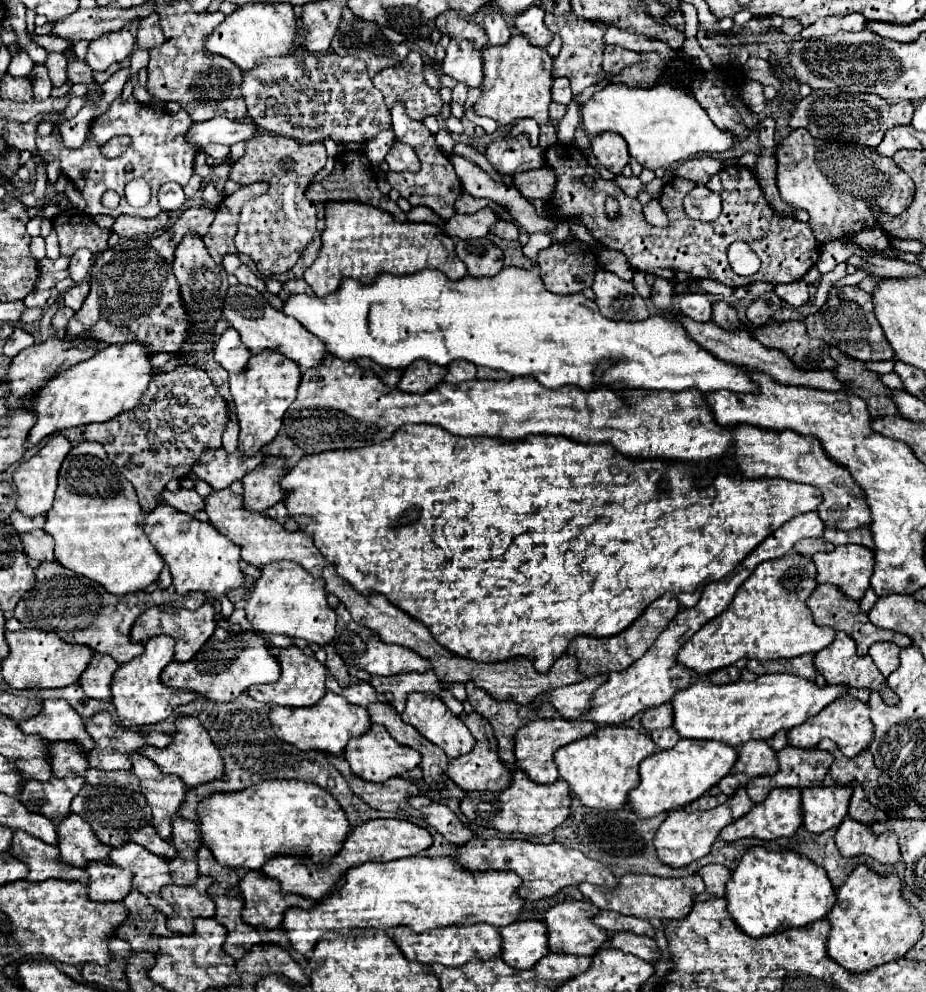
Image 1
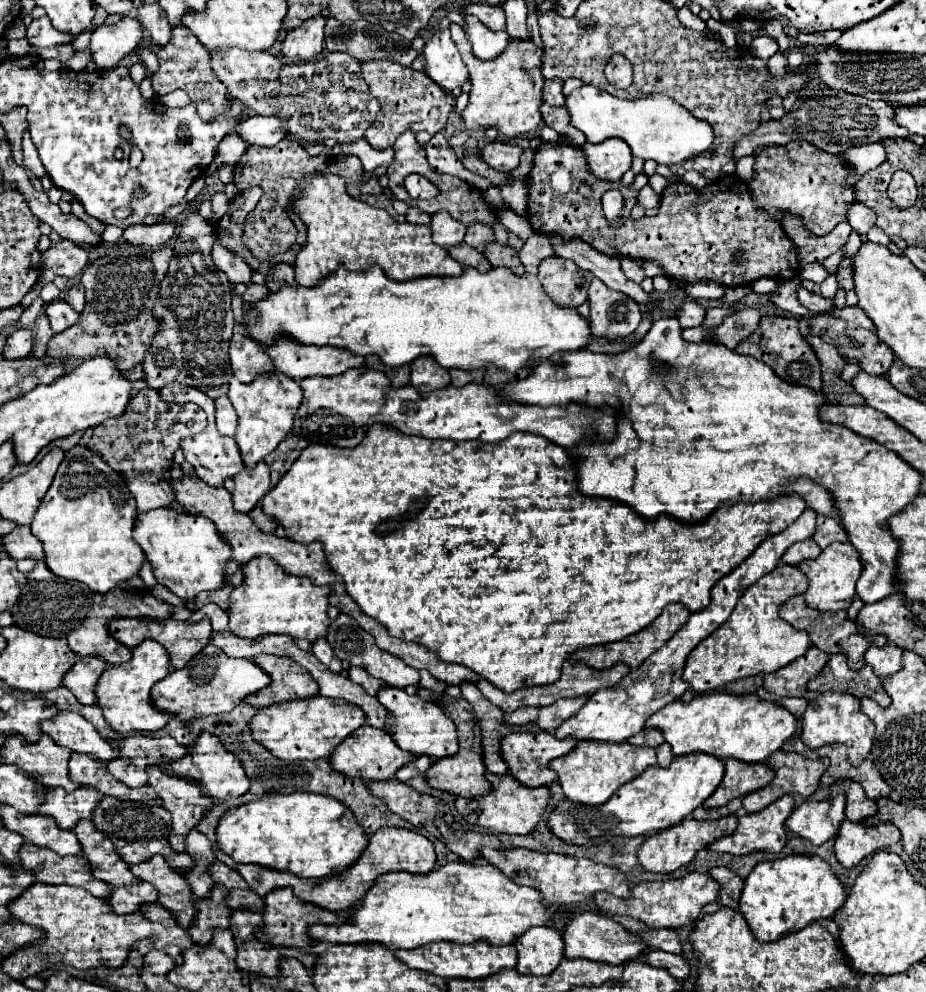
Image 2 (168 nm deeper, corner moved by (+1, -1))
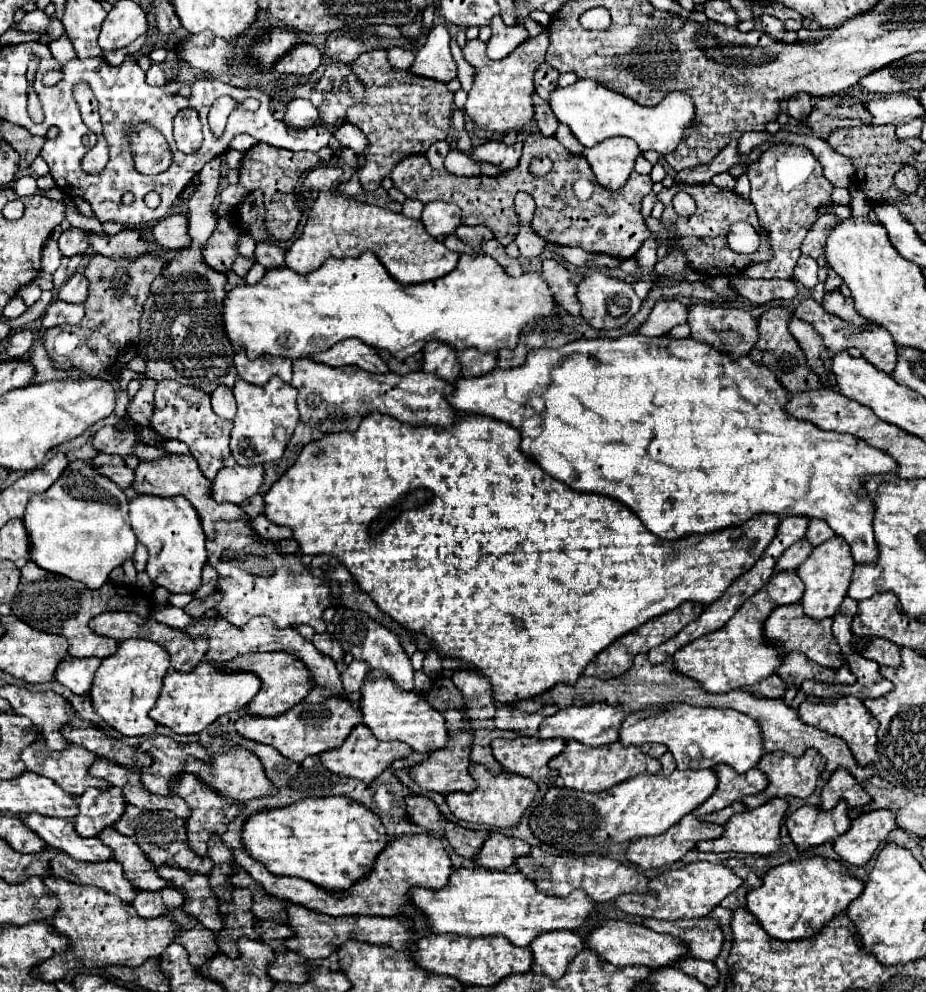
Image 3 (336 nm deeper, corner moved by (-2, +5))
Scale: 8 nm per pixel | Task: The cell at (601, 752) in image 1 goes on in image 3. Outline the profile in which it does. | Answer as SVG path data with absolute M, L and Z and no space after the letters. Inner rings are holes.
M567 741L561 755L551 759L549 767L557 769L565 787L575 791L605 791L629 777L635 777L641 773L653 775L661 771L661 763L657 759L643 755L639 747L623 747L619 745L619 741L603 747L587 747L577 741Z

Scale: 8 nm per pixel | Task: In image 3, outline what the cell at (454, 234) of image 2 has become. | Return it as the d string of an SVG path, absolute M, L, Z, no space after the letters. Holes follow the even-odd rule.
M433 201L423 207L421 221L431 237L443 239L449 233L455 233L455 229L461 225L461 211L455 203Z

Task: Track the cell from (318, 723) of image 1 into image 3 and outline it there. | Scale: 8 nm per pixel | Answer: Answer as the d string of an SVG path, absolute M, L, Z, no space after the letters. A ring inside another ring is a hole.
M315 686L304 701L297 703L295 707L291 707L289 711L285 711L277 717L255 717L249 713L243 715L235 723L235 731L245 739L251 739L251 741L257 741L263 745L271 745L283 757L299 763L309 755L319 755L323 751L337 749L349 737L351 729L363 721L359 707L351 705L345 699L329 699L336 696L326 688ZM320 698L324 698L323 701ZM318 699L319 701L316 701Z

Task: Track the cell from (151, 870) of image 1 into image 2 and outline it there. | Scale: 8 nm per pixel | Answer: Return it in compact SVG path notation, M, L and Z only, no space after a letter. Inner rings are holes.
M156 855L148 861L142 861L140 865L128 865L130 871L142 879L152 883L158 889L158 905L162 905L164 909L172 911L178 925L182 929L190 927L192 923L192 913L194 913L194 895L188 887L188 883L184 881L182 873L172 869L162 855Z

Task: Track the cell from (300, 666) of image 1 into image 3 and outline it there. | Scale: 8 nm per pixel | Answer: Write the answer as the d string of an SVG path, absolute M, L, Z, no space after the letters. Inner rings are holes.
M251 653L241 655L239 659L233 659L231 663L219 663L221 671L251 671L259 677L261 689L249 703L249 713L253 715L279 715L287 709L291 709L295 703L301 703L305 695L311 691L309 683L309 669L299 661L295 655L289 653Z

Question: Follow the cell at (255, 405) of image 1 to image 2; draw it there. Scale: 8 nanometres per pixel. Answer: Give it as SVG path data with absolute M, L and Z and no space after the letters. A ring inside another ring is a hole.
M262 373L252 383L240 383L238 379L232 379L228 397L238 413L236 443L242 461L246 467L254 467L290 433L292 419L302 401L302 387L298 385L298 381L294 381L292 377L284 377L282 373Z

